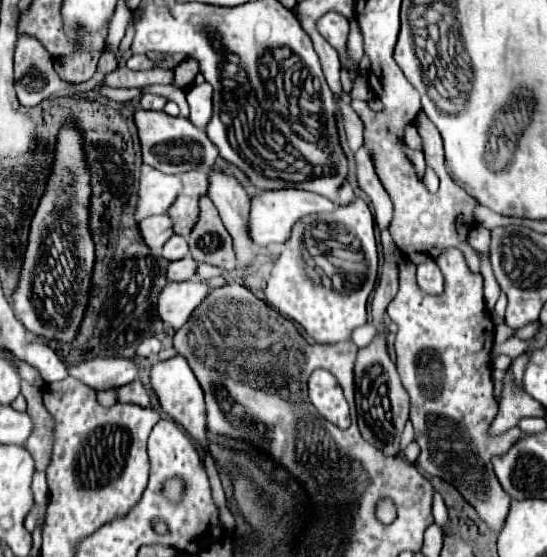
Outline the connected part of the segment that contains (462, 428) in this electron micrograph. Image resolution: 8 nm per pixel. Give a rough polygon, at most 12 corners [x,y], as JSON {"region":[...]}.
{"region":[[460,250],[424,294],[408,260],[388,316],[418,466],[490,530],[510,496],[490,456],[494,322]]}

